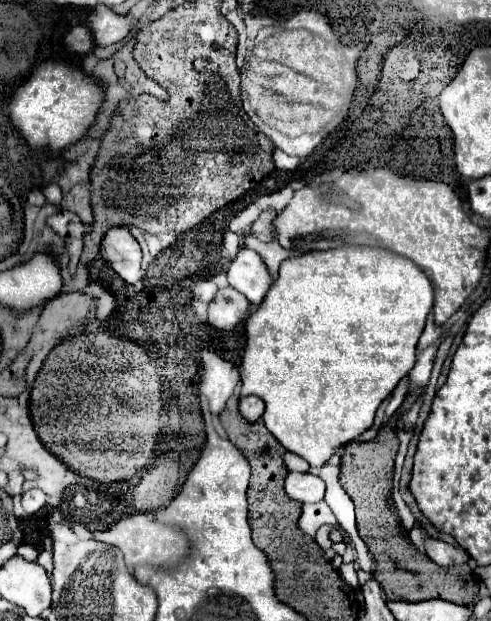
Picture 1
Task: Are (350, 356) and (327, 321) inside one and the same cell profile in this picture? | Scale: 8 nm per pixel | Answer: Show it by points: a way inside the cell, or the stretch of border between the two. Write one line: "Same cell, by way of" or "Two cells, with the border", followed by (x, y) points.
Same cell, by way of (343, 338)

